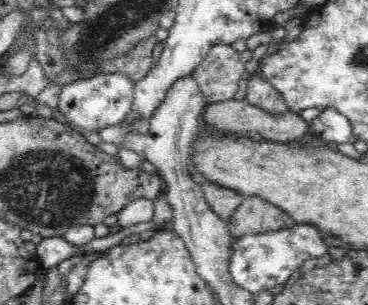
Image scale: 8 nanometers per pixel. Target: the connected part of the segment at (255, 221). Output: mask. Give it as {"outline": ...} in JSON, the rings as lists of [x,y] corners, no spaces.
{"outline":[[[247,196],[228,220],[233,238],[294,226],[295,220],[260,196]]]}

